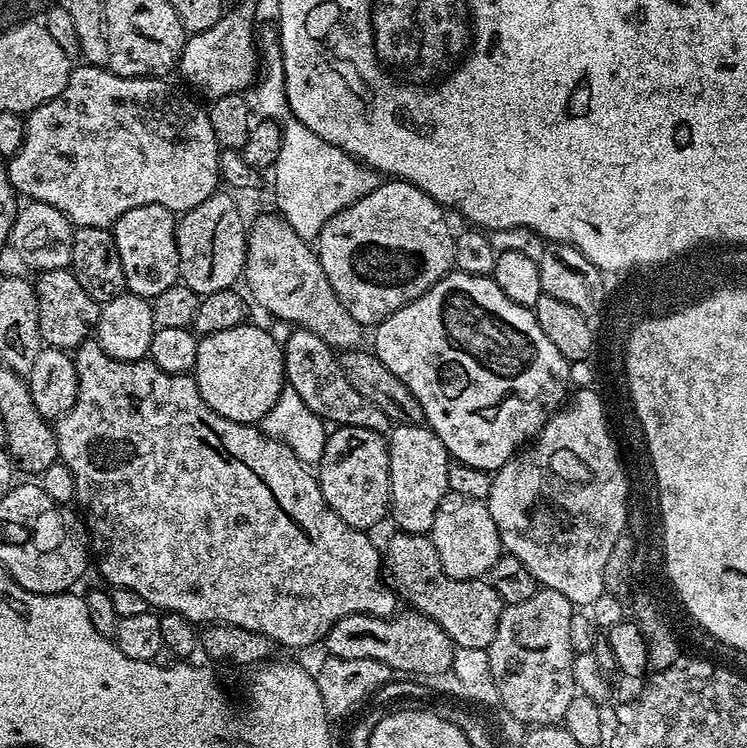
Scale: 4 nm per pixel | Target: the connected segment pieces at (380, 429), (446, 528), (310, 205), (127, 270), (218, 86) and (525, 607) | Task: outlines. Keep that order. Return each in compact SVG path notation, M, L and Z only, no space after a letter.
M293 327L288 337L283 337L284 379L287 387L306 402L306 406L319 416L321 420L332 426L362 426L366 430L384 434L389 431L390 421L374 402L362 398L350 382L346 382L346 374L342 370L337 353L318 334L305 328Z
M449 492L438 502L438 514L434 514L434 526L430 539L438 550L438 558L455 580L478 580L487 577L502 555L500 531L490 514L487 503L474 498L462 498L462 494Z
M290 114L282 123L280 133L282 148L274 165L276 204L280 207L277 209L298 238L312 242L334 214L370 194L382 180L376 169L361 164L349 152L318 138Z
M147 204L126 210L112 228L112 237L122 258L124 287L136 296L151 298L170 290L180 280L180 259L176 241L177 217L166 206Z
M240 4L233 12L232 9L225 11L220 21L210 26L210 30L189 35L185 39L184 48L180 51L178 72L194 87L201 88L208 98L225 96L231 92L243 93L253 83L256 52L258 56L254 28L252 32L252 8L248 4Z
M541 587L535 594L534 598L526 598L526 602L518 602L517 604L509 604L504 609L504 613L500 615L498 622L498 634L494 634L494 642L490 642L487 649L489 656L489 672L492 675L493 682L497 687L500 695L500 704L510 715L516 720L521 720L524 726L556 726L563 721L566 710L570 710L570 702L578 695L576 679L574 678L574 670L572 669L572 661L574 653L572 651L572 642L570 638L570 626L574 615L574 606L565 596L558 594L558 590L550 590Z

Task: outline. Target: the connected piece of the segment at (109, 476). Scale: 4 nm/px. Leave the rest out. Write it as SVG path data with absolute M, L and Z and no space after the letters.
M89 338L75 349L74 359L76 369L78 370L78 398L74 402L72 409L65 416L55 421L56 441L58 442L58 450L60 451L60 460L71 470L76 479L76 499L75 503L80 504L79 511L82 513L83 519L86 521L86 527L90 533L90 552L94 557L94 564L100 567L100 572L109 580L112 588L125 588L126 590L135 590L137 594L142 594L142 598L146 598L146 602L156 610L164 612L177 612L182 614L187 620L192 621L197 626L210 624L233 624L234 626L242 626L251 632L258 634L266 634L277 645L285 644L288 648L308 648L311 644L319 645L327 636L329 630L333 628L342 618L347 616L391 616L397 611L398 596L395 591L386 583L385 577L382 575L382 552L372 545L372 540L367 531L359 528L351 528L346 522L342 522L342 518L337 512L326 502L326 498L320 489L320 481L315 475L310 473L309 465L301 462L296 457L294 450L290 450L290 446L286 446L280 440L270 438L259 427L251 424L239 424L230 418L222 418L214 410L210 410L210 406L206 406L206 402L202 398L202 394L198 390L195 379L191 375L181 374L179 372L167 372L162 370L151 359L143 360L115 360L107 356L102 350L102 346L95 338Z

